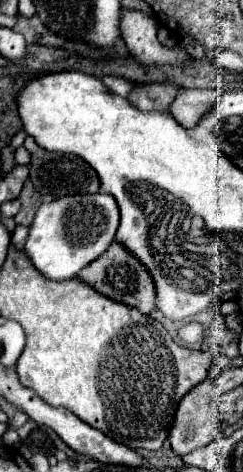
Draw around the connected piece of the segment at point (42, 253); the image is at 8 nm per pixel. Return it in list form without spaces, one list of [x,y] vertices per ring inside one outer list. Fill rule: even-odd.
[[[104,193],[58,197],[56,201],[44,203],[36,211],[28,231],[24,253],[38,273],[52,281],[66,281],[108,249],[108,245],[114,241],[116,229],[118,205],[114,197]]]

